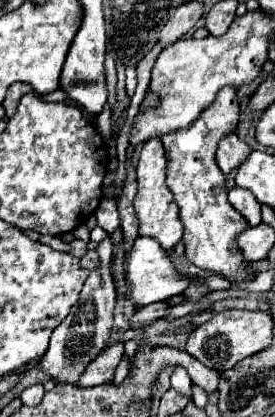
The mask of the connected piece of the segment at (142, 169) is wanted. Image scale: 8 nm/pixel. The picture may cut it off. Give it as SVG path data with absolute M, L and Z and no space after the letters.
M151 138L143 144L141 152L139 152L139 162L137 162L137 196L135 196L135 214L139 220L139 236L151 236L155 238L161 248L171 254L175 244L181 240L183 236L183 224L179 220L179 208L173 202L173 194L169 192L169 188L165 186L165 150L159 138Z

